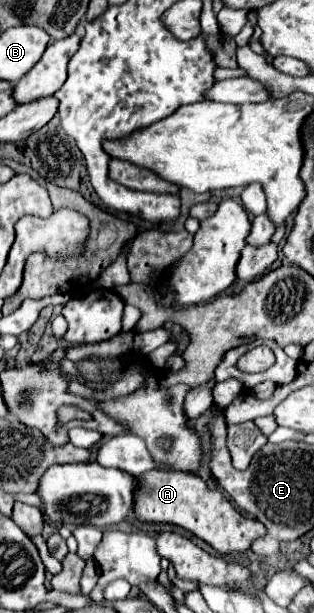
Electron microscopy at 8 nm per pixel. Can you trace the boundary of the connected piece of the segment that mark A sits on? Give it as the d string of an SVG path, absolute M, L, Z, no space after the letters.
M149 471L137 479L145 483L141 485L137 499L135 499L137 501L135 513L141 521L181 525L193 535L207 541L221 555L235 553L235 551L247 551L255 539L265 535L265 527L257 519L251 519L239 513L221 491L209 489L207 483L193 473Z

